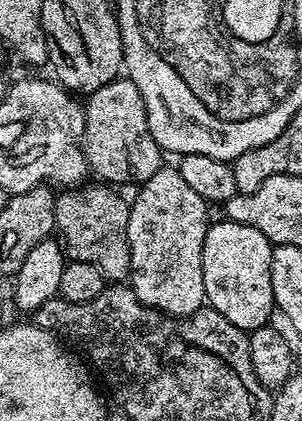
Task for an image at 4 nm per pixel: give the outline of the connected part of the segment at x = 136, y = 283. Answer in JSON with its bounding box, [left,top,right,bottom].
[128,167,209,317]

